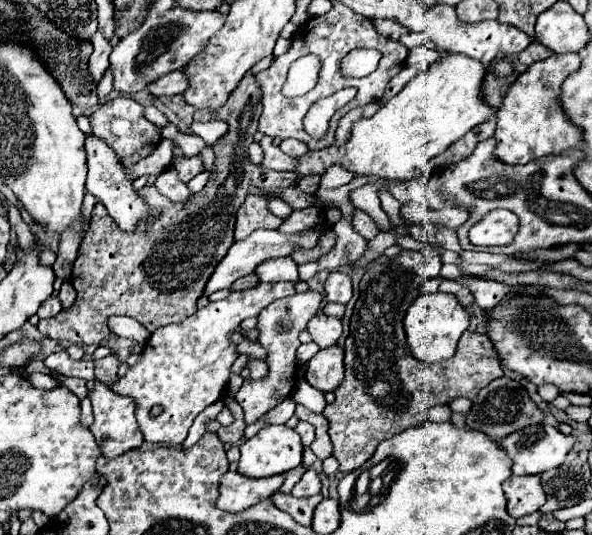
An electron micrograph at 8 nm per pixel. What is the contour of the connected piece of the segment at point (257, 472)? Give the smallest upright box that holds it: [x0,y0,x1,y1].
[239,425,303,477]

